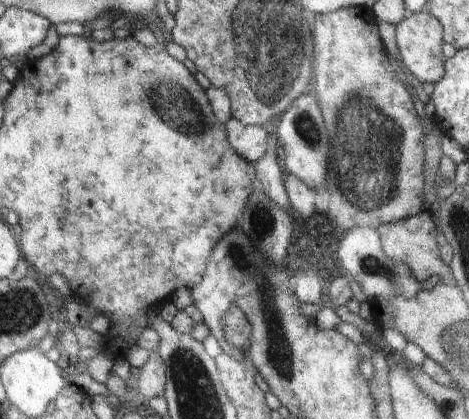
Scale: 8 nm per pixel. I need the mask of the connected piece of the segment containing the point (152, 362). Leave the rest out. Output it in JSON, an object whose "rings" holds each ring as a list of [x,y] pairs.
{"rings":[[[158,350],[150,352],[150,356],[141,368],[138,387],[146,401],[165,393],[165,363]]]}

